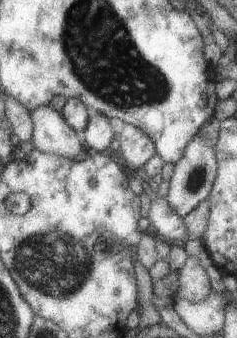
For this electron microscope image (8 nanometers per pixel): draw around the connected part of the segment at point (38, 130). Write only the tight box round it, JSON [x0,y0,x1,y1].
[31,105,89,160]

